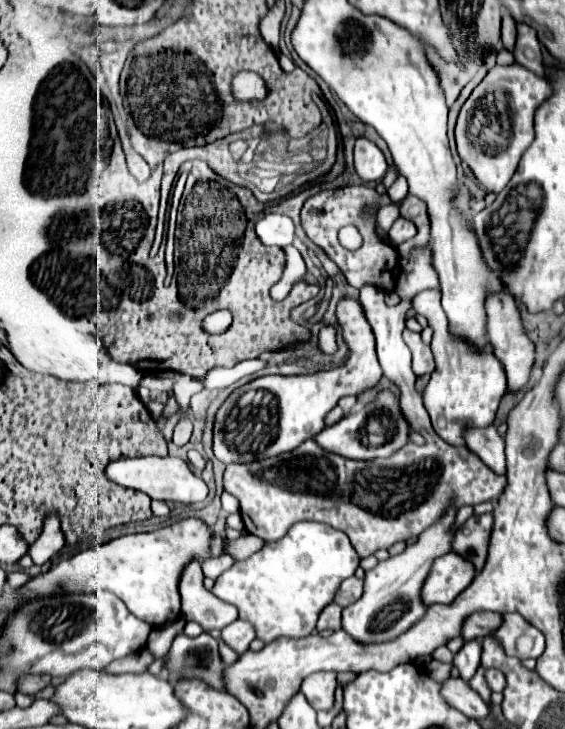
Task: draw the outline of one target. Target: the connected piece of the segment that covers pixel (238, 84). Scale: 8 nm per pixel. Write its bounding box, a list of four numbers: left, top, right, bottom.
[234,72,267,101]

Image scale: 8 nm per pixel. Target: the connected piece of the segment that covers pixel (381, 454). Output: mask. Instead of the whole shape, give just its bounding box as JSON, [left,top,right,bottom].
[314,410,410,460]

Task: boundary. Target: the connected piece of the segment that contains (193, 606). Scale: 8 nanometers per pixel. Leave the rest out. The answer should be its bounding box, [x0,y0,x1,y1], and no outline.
[180,560,238,632]

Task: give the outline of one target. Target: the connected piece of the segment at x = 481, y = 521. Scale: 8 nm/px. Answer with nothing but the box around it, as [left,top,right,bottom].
[452,514,492,572]

